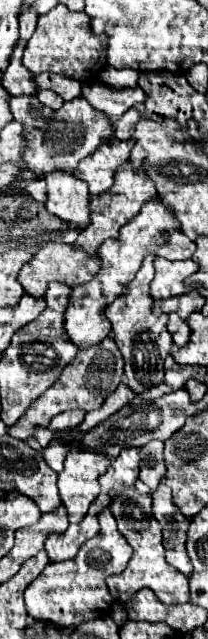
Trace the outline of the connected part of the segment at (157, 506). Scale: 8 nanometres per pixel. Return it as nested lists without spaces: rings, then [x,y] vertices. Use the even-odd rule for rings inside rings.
[[[162,481],[156,491],[152,491],[152,513],[158,519],[162,527],[164,547],[166,547],[166,561],[182,571],[184,575],[190,575],[190,559],[186,555],[186,531],[190,527],[190,519],[180,513],[180,509],[172,503],[172,491]]]

